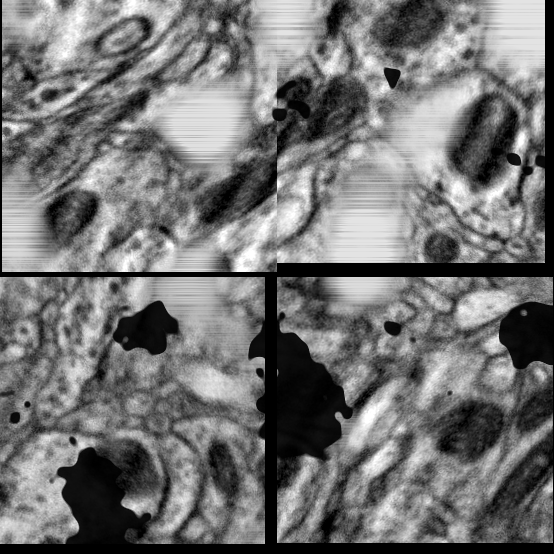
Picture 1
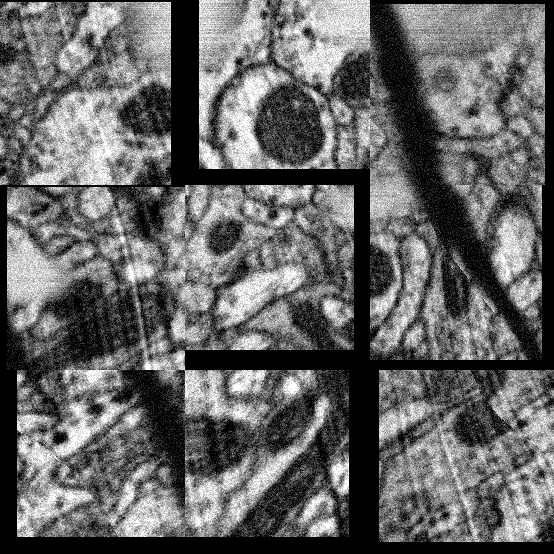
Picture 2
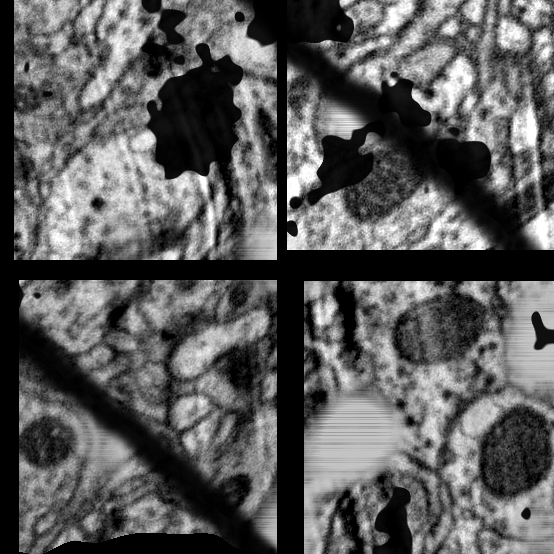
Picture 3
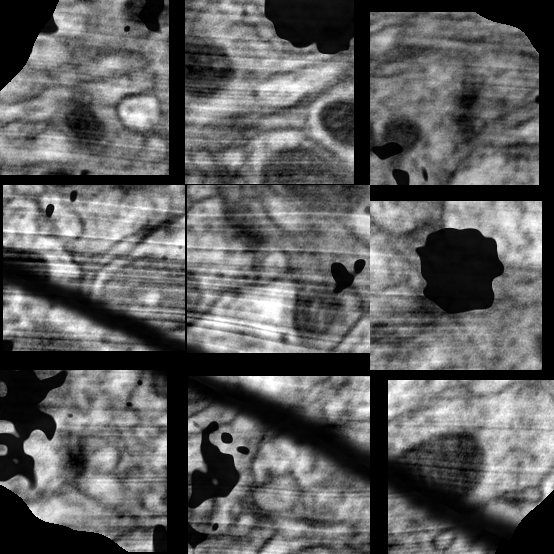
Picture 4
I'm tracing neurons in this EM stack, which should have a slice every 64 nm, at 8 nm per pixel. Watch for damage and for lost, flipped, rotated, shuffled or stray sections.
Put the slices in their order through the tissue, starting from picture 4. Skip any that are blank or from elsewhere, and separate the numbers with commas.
4, 3, 2, 1

